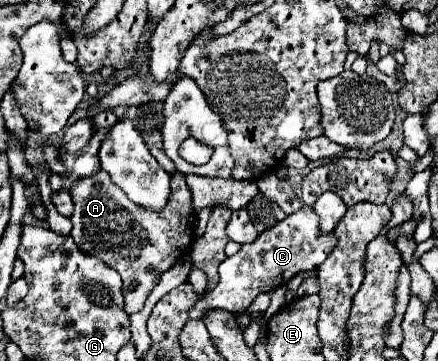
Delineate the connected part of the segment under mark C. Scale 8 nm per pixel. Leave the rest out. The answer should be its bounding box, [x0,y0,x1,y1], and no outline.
[189,205,337,319]

